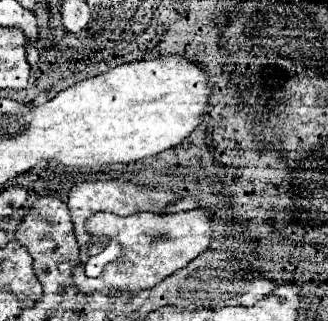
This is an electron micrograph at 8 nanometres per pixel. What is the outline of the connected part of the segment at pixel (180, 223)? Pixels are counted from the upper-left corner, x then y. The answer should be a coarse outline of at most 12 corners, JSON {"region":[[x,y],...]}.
{"region":[[94,212],[92,240],[120,258],[98,278],[72,268],[86,296],[138,294],[208,250],[210,212]]}

